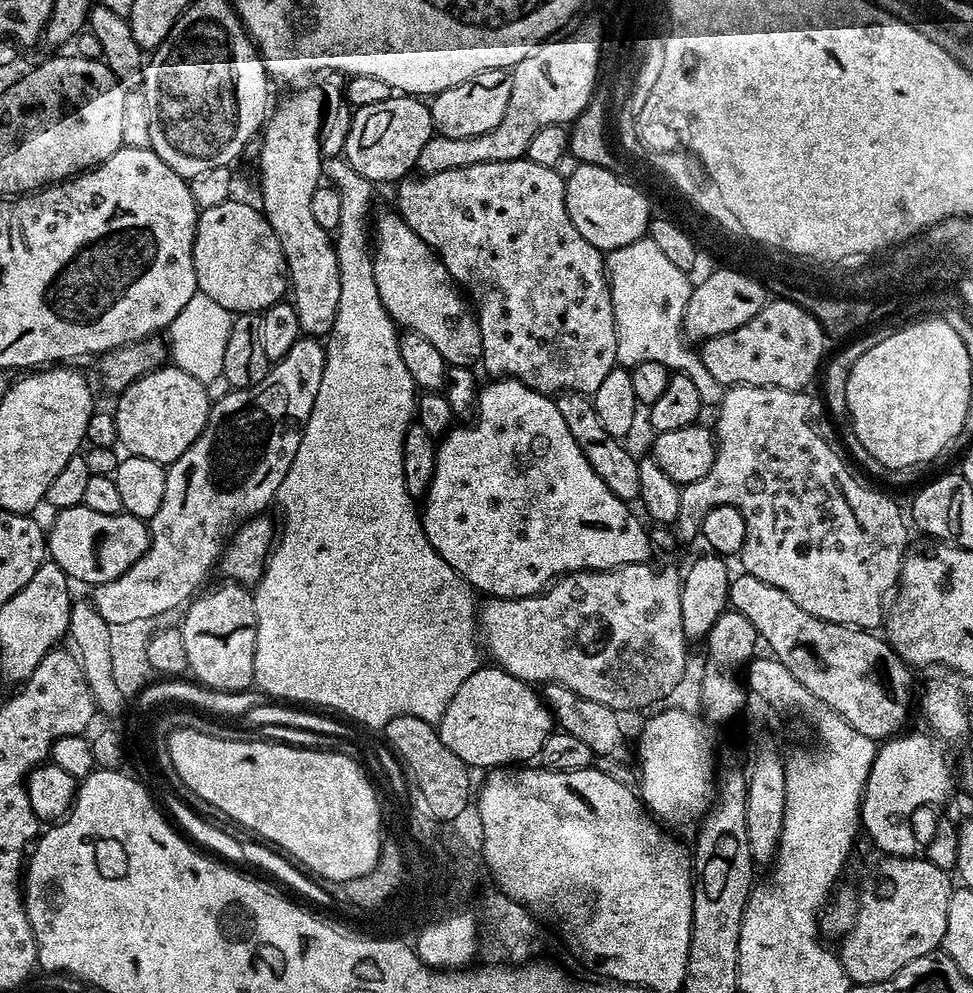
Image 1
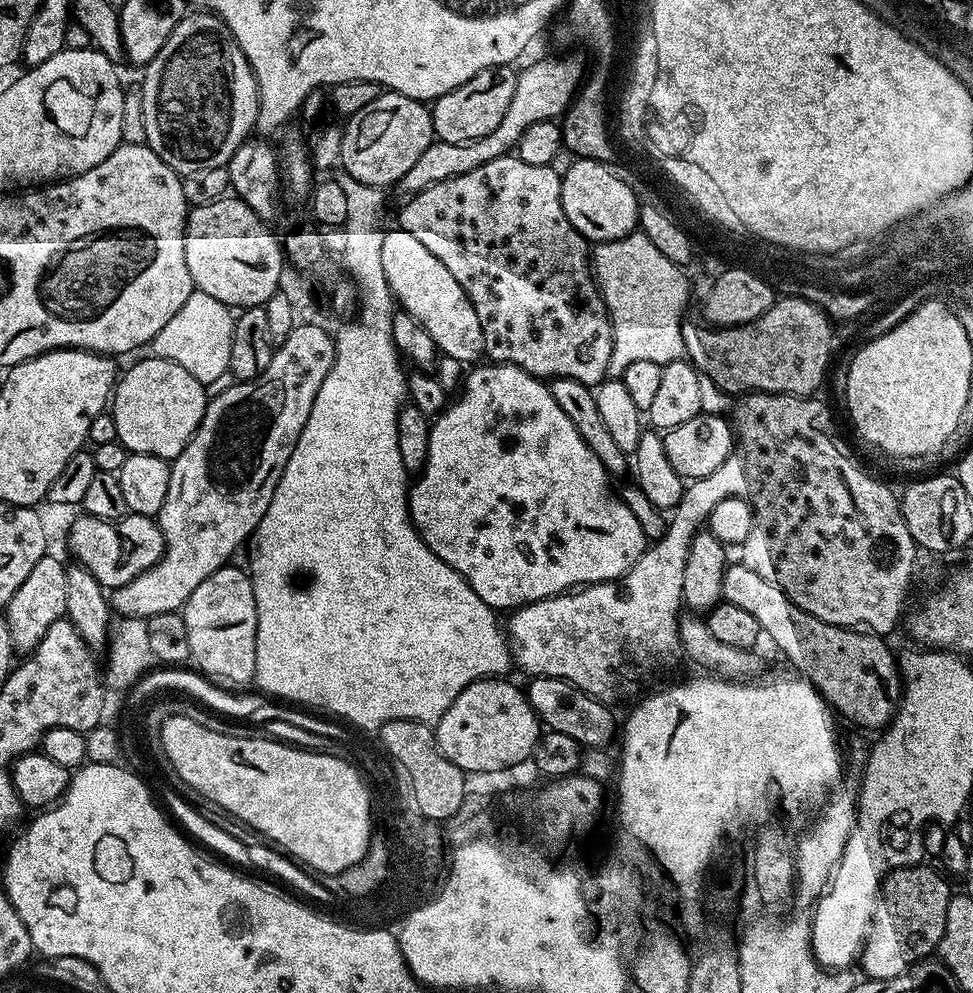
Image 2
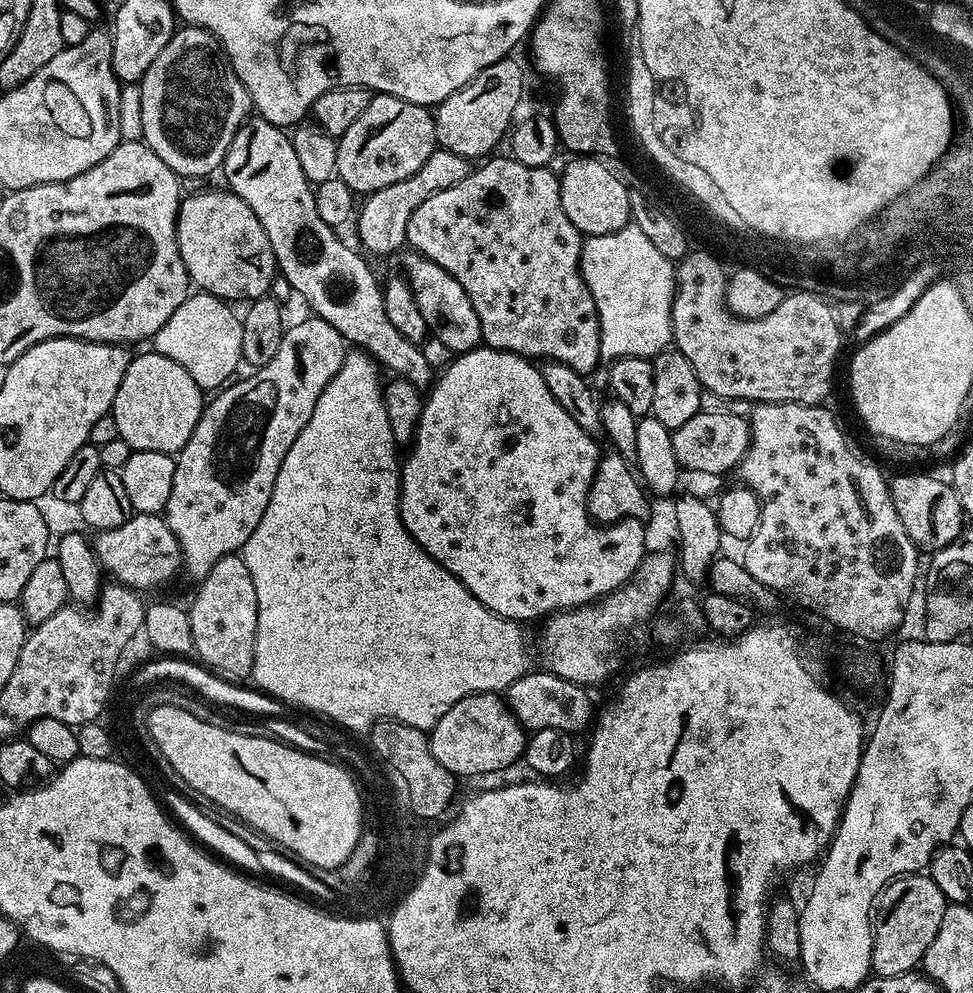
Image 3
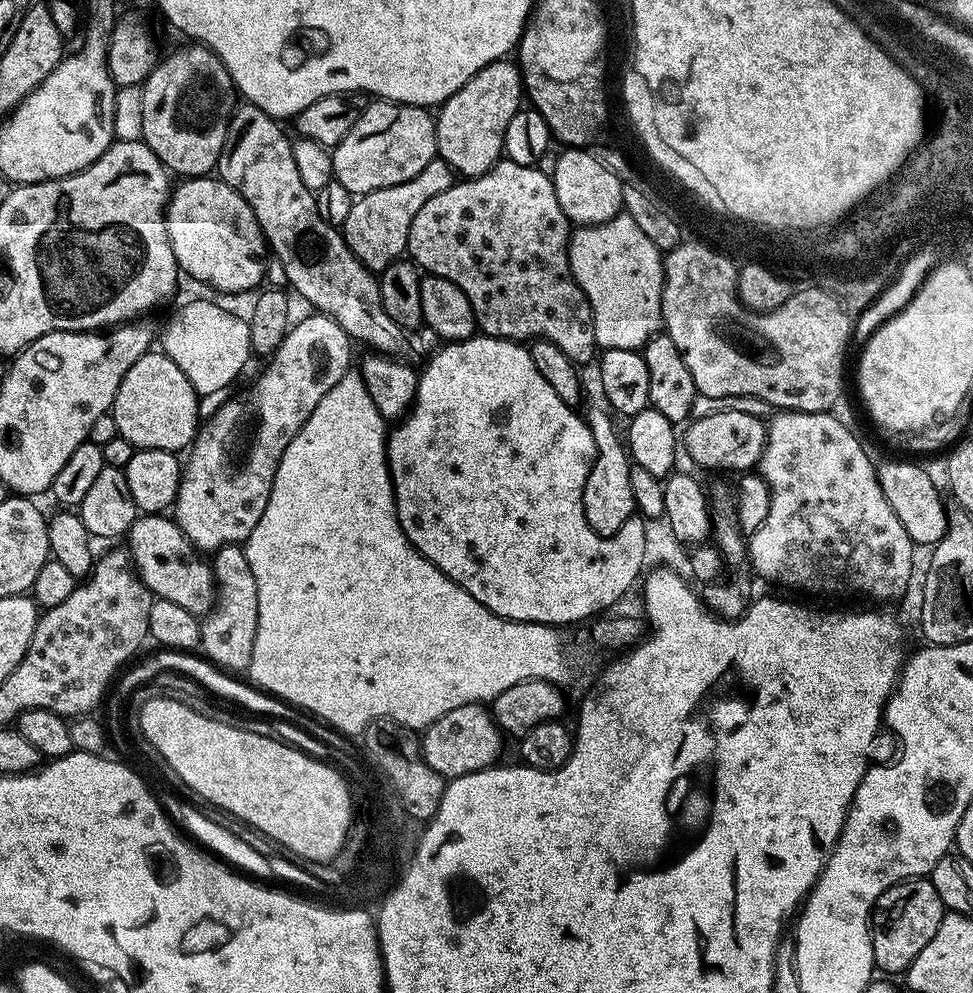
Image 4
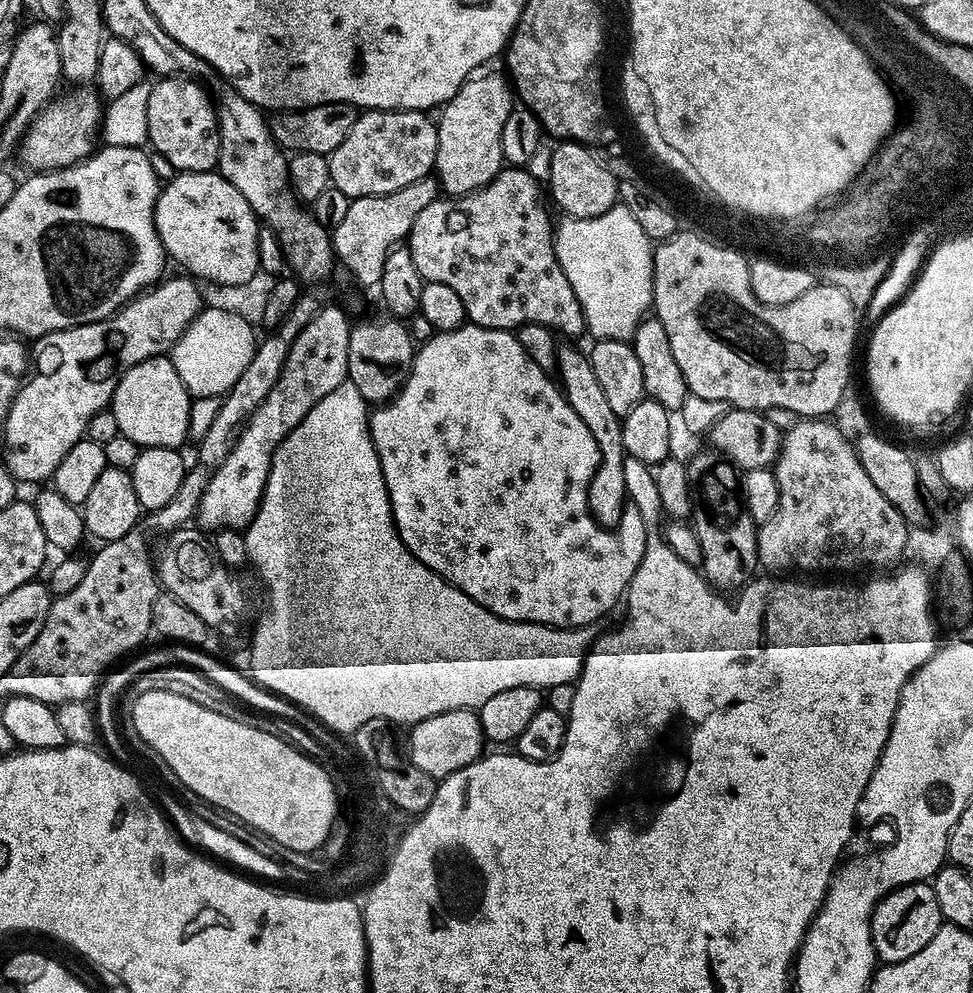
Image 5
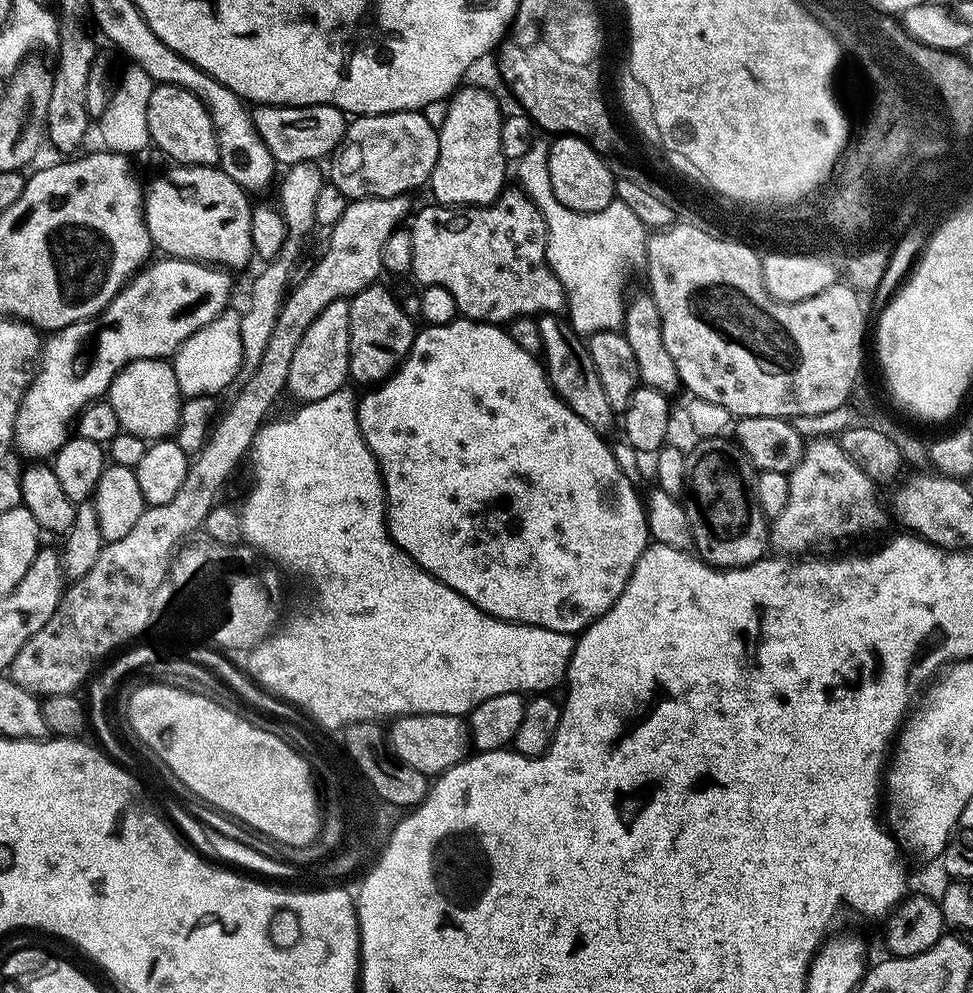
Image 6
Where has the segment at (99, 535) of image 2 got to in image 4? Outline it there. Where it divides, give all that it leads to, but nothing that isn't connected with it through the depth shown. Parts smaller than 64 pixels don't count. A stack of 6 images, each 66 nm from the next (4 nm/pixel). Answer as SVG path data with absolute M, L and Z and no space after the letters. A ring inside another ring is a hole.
M164 514L141 515L132 523L126 534L127 540L126 551L132 557L132 566L152 591L153 597L174 602L193 612L197 618L207 614L216 599L212 565L194 547L190 538L186 538L175 519Z

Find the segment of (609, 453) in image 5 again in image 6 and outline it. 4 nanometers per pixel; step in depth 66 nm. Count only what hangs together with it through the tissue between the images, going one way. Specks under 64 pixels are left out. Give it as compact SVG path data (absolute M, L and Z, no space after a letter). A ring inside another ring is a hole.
M544 314L539 317L542 332L542 363L548 373L548 383L557 396L564 401L582 422L597 430L614 419L610 402L606 402L606 393L602 391L602 382L598 382L598 370L594 370L594 362L588 353L587 343L559 315Z

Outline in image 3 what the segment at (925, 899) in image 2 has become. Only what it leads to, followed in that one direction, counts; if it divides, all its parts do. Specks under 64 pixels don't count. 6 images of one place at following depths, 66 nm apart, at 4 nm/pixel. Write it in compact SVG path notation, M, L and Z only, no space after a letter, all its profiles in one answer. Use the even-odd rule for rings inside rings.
M913 874L893 880L884 889L882 900L892 905L874 924L872 972L877 976L900 976L913 971L923 961L930 942L934 942L934 934L938 934L938 926L942 926L942 914L949 903L928 874Z

